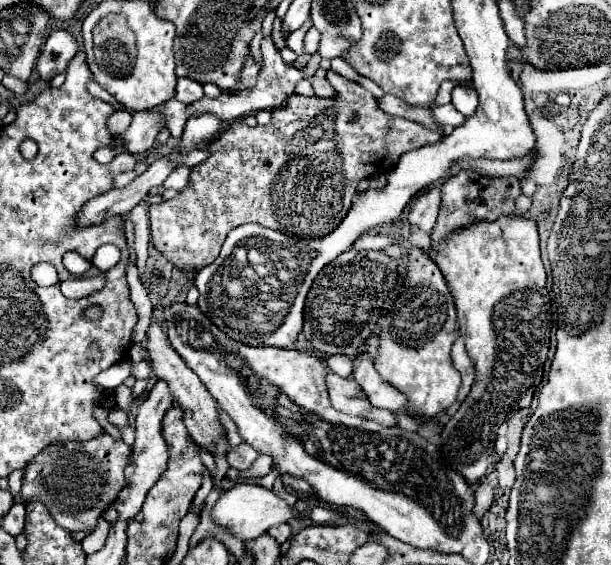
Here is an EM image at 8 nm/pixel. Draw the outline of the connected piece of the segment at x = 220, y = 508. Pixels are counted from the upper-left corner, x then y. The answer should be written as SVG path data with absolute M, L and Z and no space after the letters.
M240 483L240 485L234 485L234 487L226 489L220 495L220 499L214 503L210 515L212 515L212 521L216 525L226 529L228 533L232 533L240 541L250 541L250 539L266 533L274 525L288 523L290 519L300 517L298 511L290 509L280 495L276 495L274 491L268 491L264 487L250 485L250 483Z

